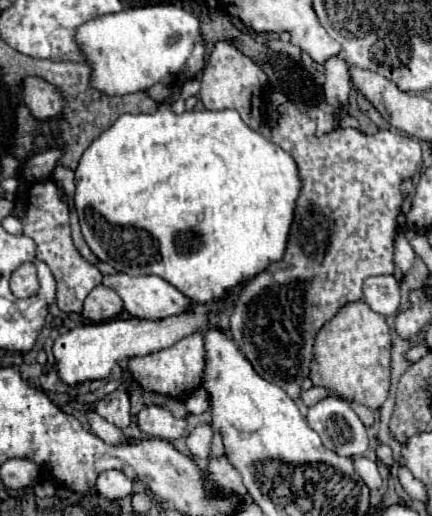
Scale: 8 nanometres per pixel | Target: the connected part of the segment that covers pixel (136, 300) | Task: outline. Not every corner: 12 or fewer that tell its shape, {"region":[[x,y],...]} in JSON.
{"region":[[104,276],[142,320],[192,310],[190,298],[158,276]]}

